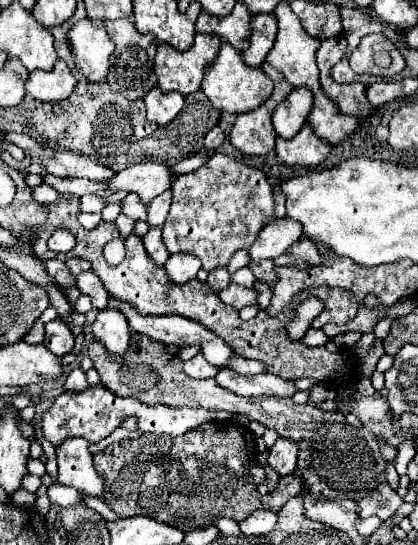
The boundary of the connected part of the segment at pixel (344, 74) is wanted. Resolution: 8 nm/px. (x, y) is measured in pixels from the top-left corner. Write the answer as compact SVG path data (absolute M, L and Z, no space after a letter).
M345 55L335 67L333 67L333 73L331 73L333 81L337 83L363 83L363 85L371 85L375 81L379 81L377 77L371 77L371 75L357 75L351 71L349 67L349 55Z

